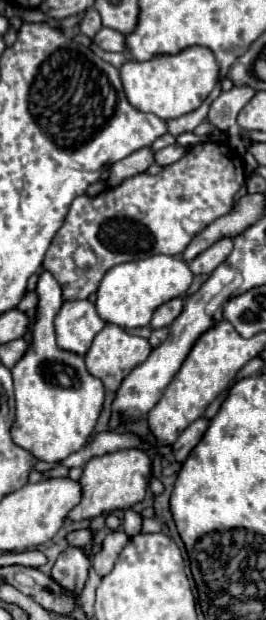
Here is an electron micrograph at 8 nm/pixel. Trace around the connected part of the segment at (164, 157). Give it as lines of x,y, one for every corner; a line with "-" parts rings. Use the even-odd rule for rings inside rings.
175,143
175,145
169,145
169,147
153,153
153,157
155,157
155,163
157,163
157,165
165,167
165,165
171,165
171,163
179,161
179,159
183,157
183,151
187,151
187,149

